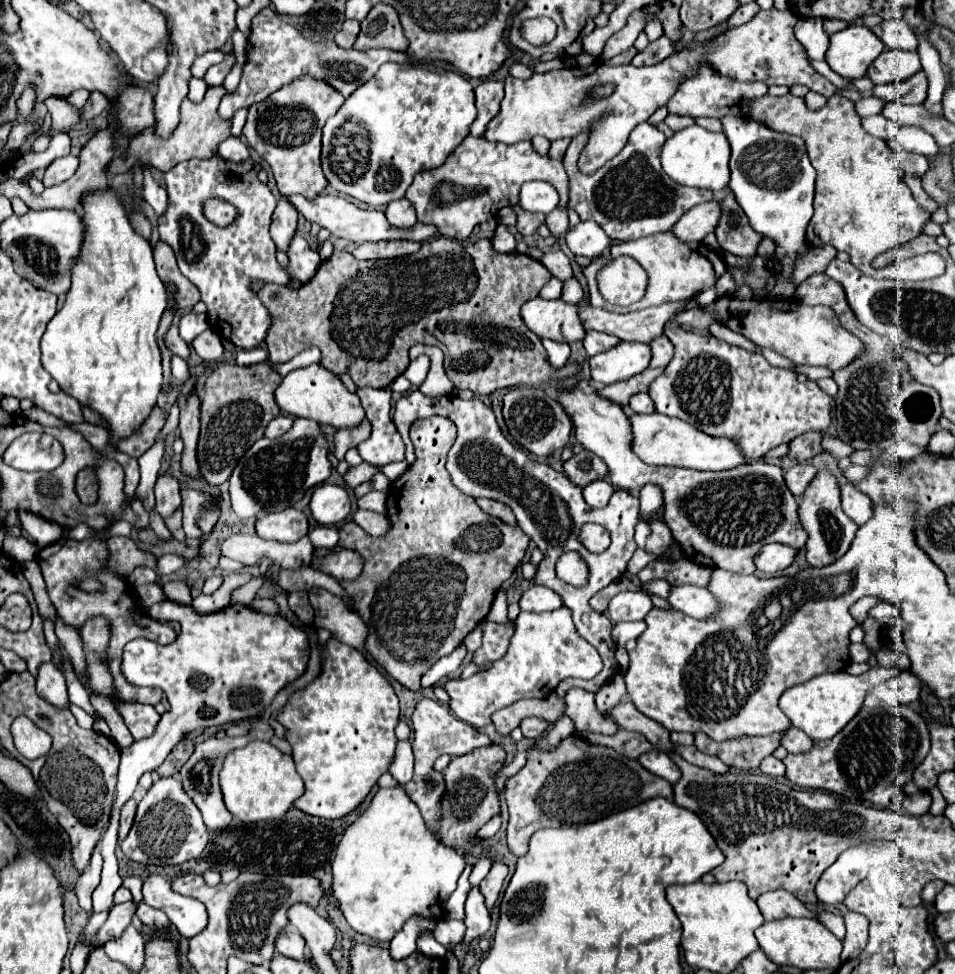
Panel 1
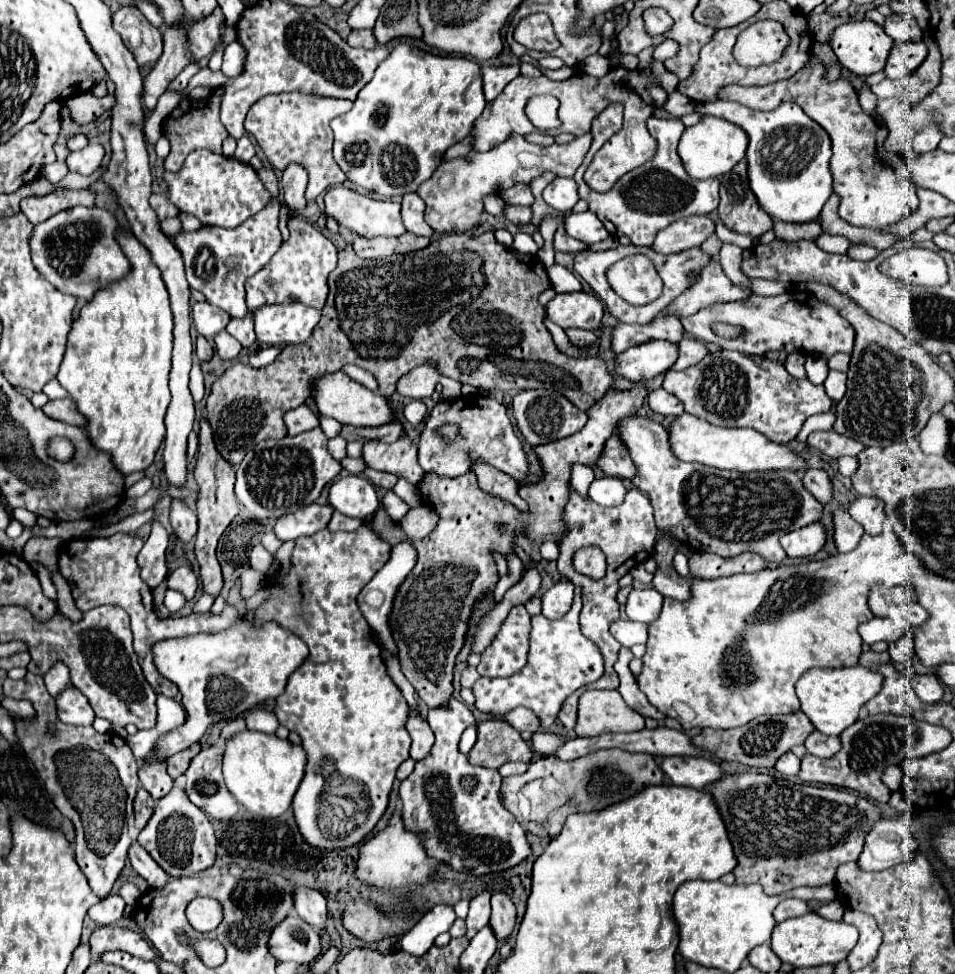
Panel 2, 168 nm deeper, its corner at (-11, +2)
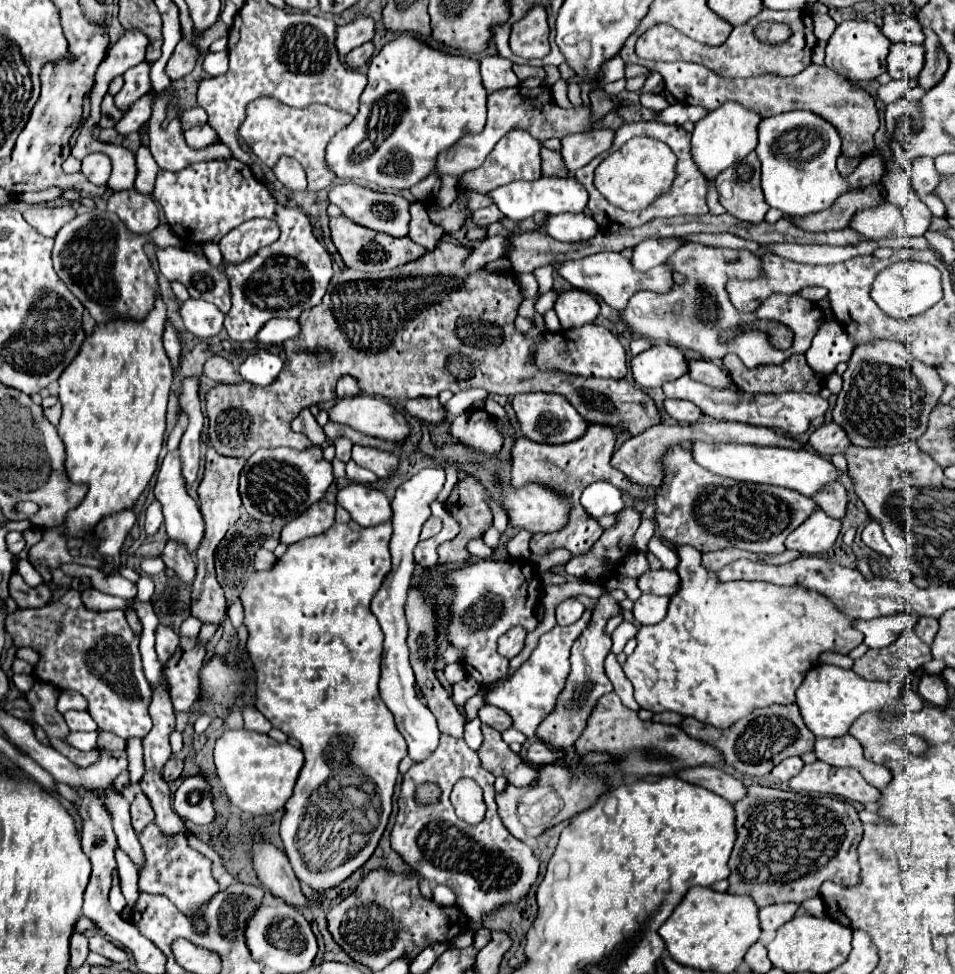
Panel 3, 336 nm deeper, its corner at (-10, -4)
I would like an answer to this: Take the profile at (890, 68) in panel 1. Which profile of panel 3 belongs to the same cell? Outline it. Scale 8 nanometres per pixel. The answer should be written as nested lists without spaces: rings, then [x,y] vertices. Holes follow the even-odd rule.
[[[892,43],[888,55],[888,73],[892,79],[918,77],[924,67],[924,47],[910,43]]]

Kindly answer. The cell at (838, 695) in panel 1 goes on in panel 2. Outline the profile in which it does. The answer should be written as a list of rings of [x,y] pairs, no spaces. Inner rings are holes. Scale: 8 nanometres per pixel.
[[[863,665],[841,669],[809,669],[797,681],[795,691],[801,701],[801,711],[813,727],[825,735],[841,735],[859,717],[861,707],[881,691],[883,677]]]

